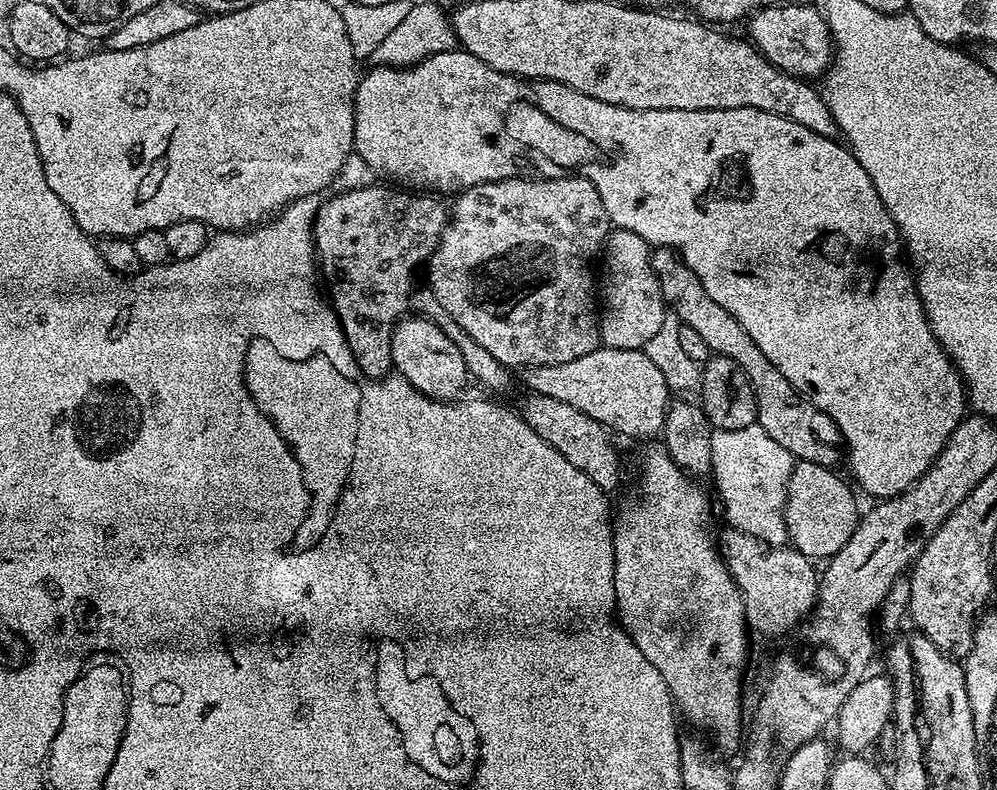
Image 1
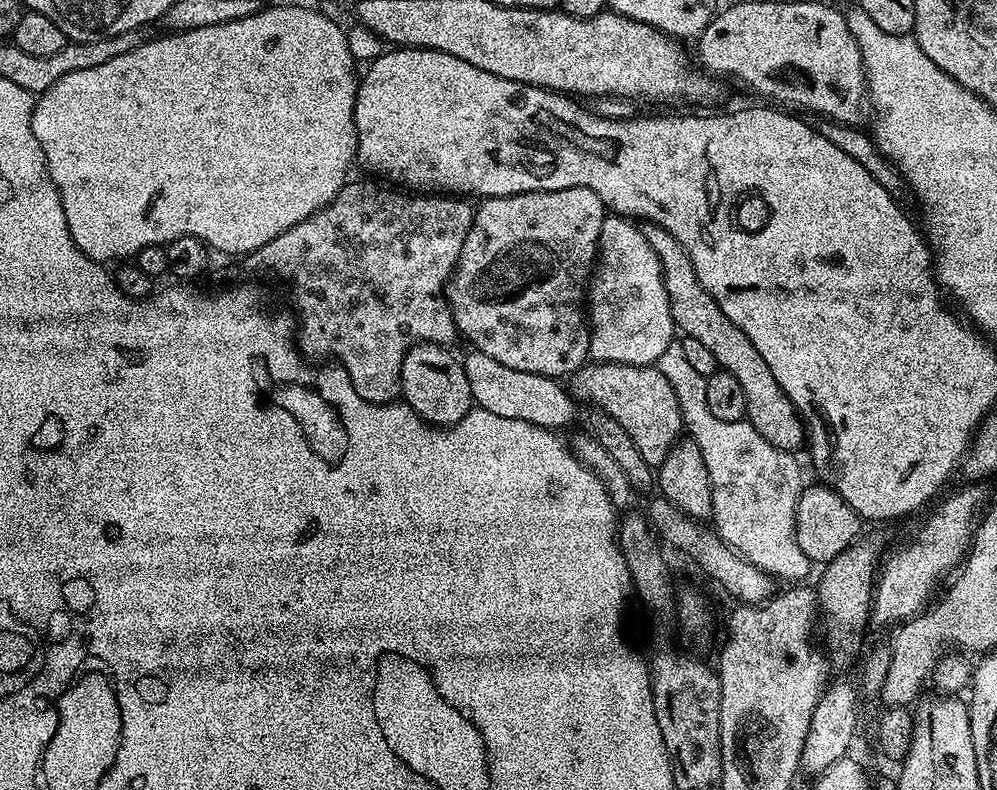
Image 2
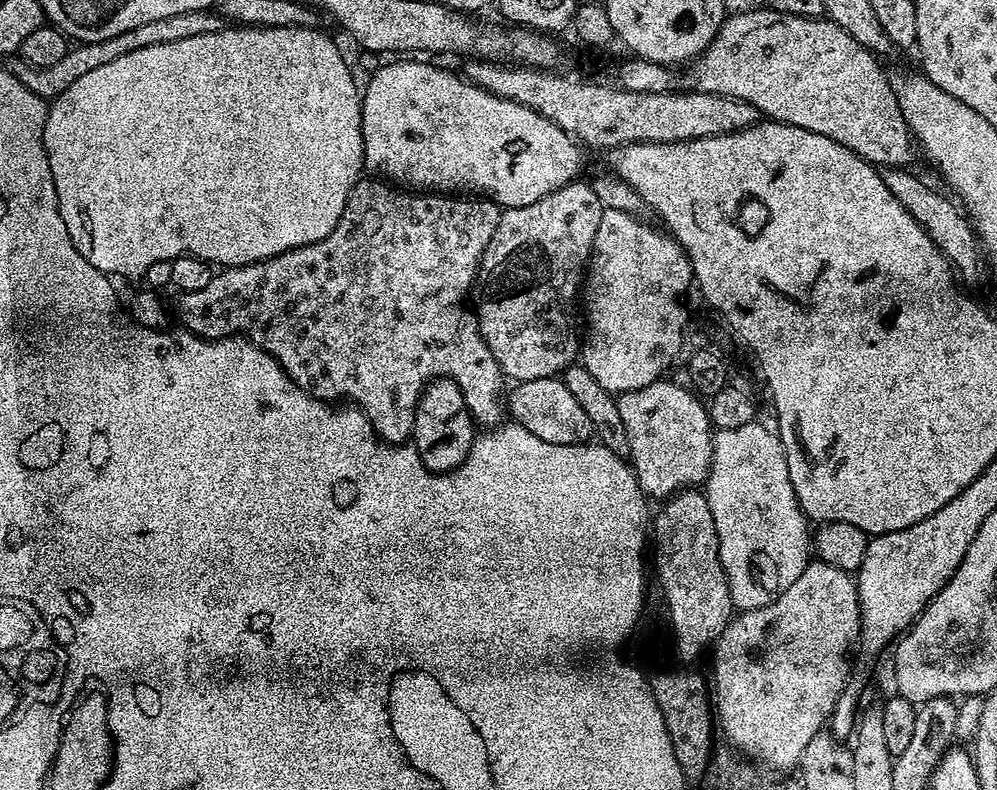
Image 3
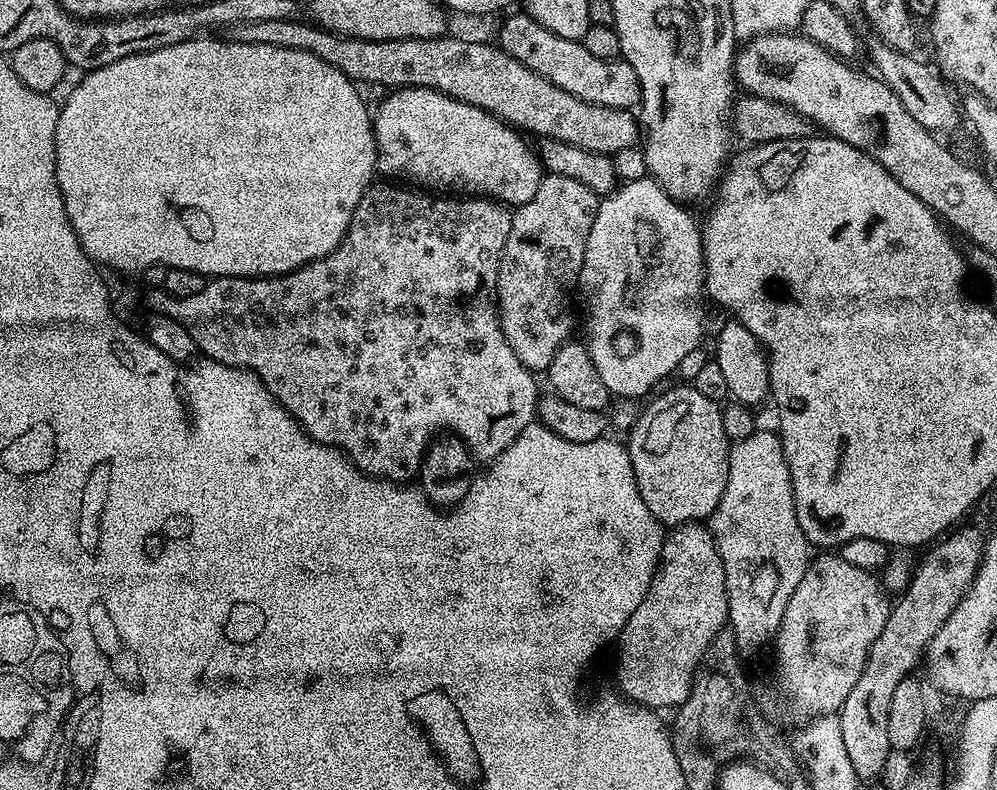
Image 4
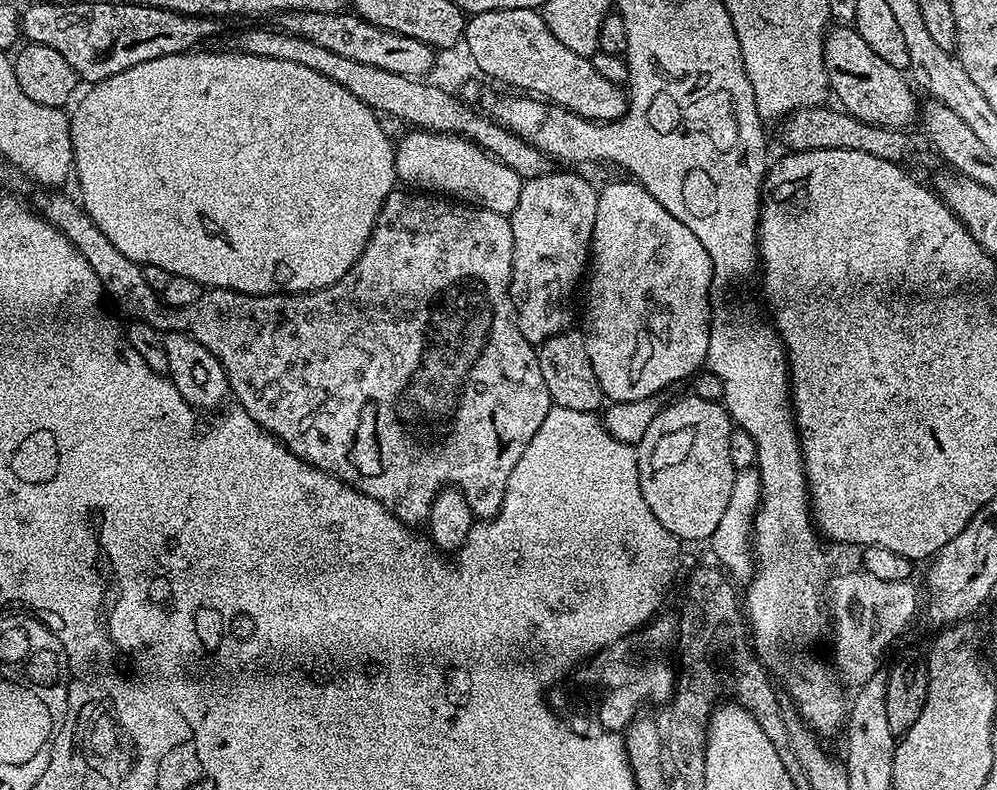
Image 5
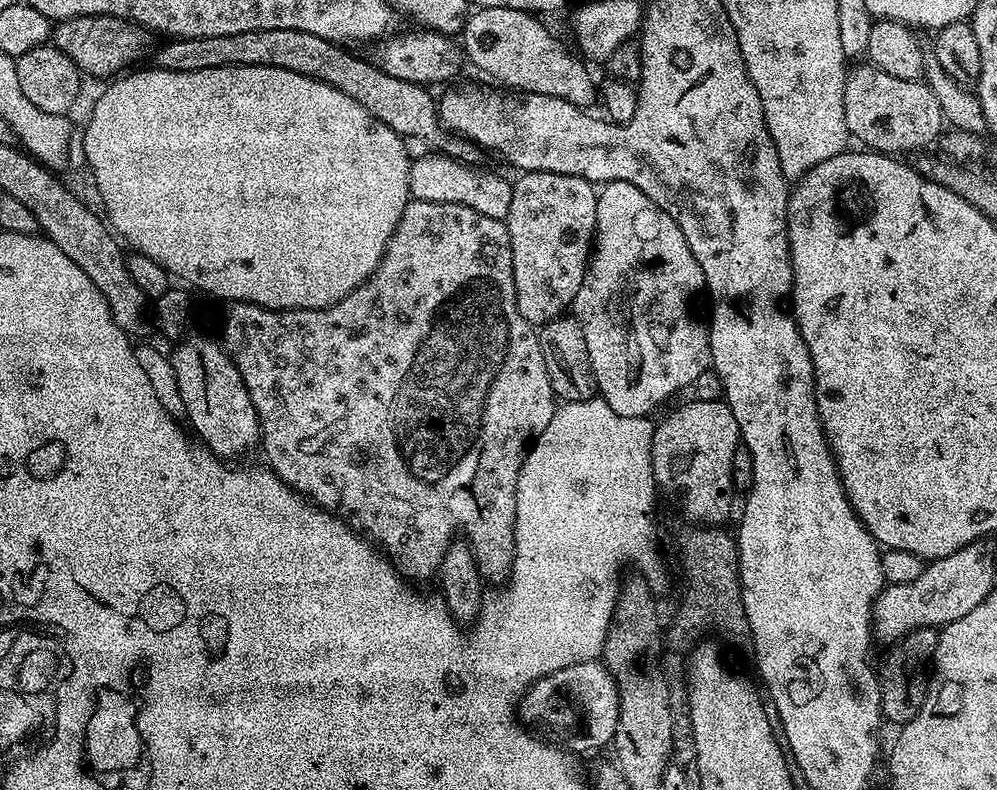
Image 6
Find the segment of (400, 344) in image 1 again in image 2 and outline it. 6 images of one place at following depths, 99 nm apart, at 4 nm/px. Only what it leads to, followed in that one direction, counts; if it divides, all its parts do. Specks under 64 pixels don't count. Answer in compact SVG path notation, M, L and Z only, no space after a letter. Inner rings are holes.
M426 342L416 344L415 347L407 352L407 356L403 360L402 374L400 375L401 397L403 401L410 405L423 420L429 424L435 424L437 427L451 427L453 424L457 424L474 406L470 382L468 382L465 374L464 365L449 352L451 351L443 345Z

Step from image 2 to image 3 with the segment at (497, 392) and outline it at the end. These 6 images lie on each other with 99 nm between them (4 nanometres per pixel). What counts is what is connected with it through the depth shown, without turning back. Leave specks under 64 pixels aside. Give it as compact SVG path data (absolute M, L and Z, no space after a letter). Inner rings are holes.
M559 377L540 378L519 381L508 396L508 412L511 419L521 424L530 434L535 434L544 442L551 442L555 445L576 445L587 443L593 437L592 423L587 417L586 410L582 409L582 404L575 401L574 394L567 389L563 379Z

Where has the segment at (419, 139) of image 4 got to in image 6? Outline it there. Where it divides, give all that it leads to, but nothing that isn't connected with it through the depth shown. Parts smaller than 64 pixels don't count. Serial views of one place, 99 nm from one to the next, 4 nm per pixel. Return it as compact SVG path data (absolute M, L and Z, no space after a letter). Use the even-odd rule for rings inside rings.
M428 154L421 160L411 161L412 169L408 179L411 199L426 202L446 202L447 204L465 204L486 218L507 221L512 197L512 184L492 172L480 172L479 167L461 164L443 154Z

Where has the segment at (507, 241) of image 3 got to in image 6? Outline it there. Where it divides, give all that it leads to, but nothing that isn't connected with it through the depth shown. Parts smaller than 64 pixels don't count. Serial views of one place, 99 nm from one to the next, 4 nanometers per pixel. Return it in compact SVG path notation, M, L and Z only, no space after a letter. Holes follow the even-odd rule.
M525 172L517 175L512 184L512 197L508 211L508 237L512 247L512 273L516 287L516 305L533 326L543 326L565 315L571 309L588 270L590 253L596 234L597 189L592 181L570 174L553 172Z

